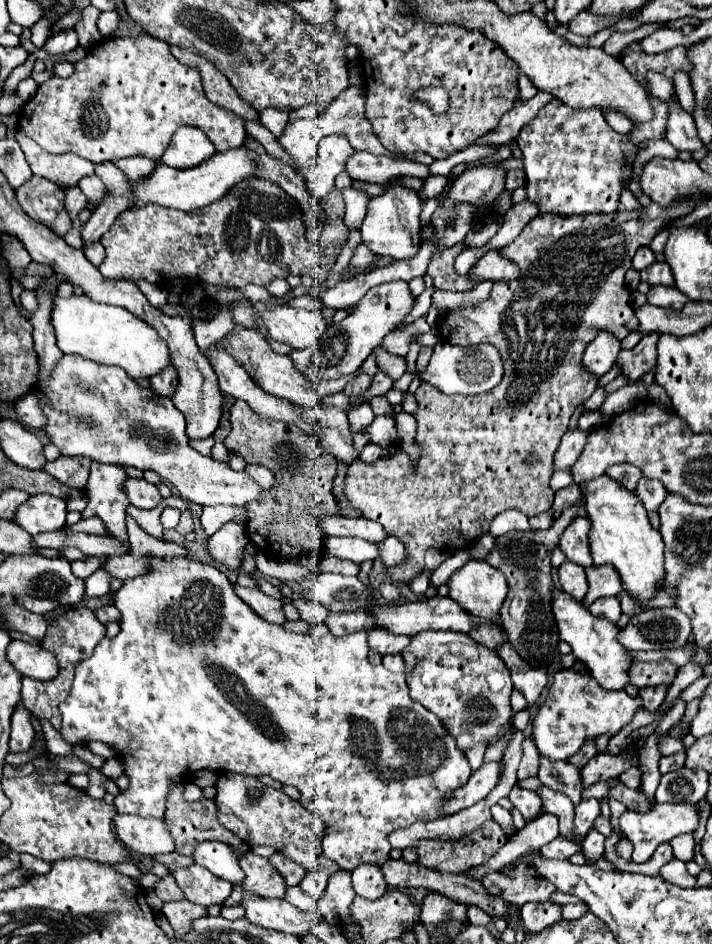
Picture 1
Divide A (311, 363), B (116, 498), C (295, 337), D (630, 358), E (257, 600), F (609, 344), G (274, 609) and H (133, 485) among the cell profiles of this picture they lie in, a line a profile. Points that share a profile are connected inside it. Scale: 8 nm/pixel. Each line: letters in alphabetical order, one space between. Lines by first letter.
A
B
C
D
E G
F
H

